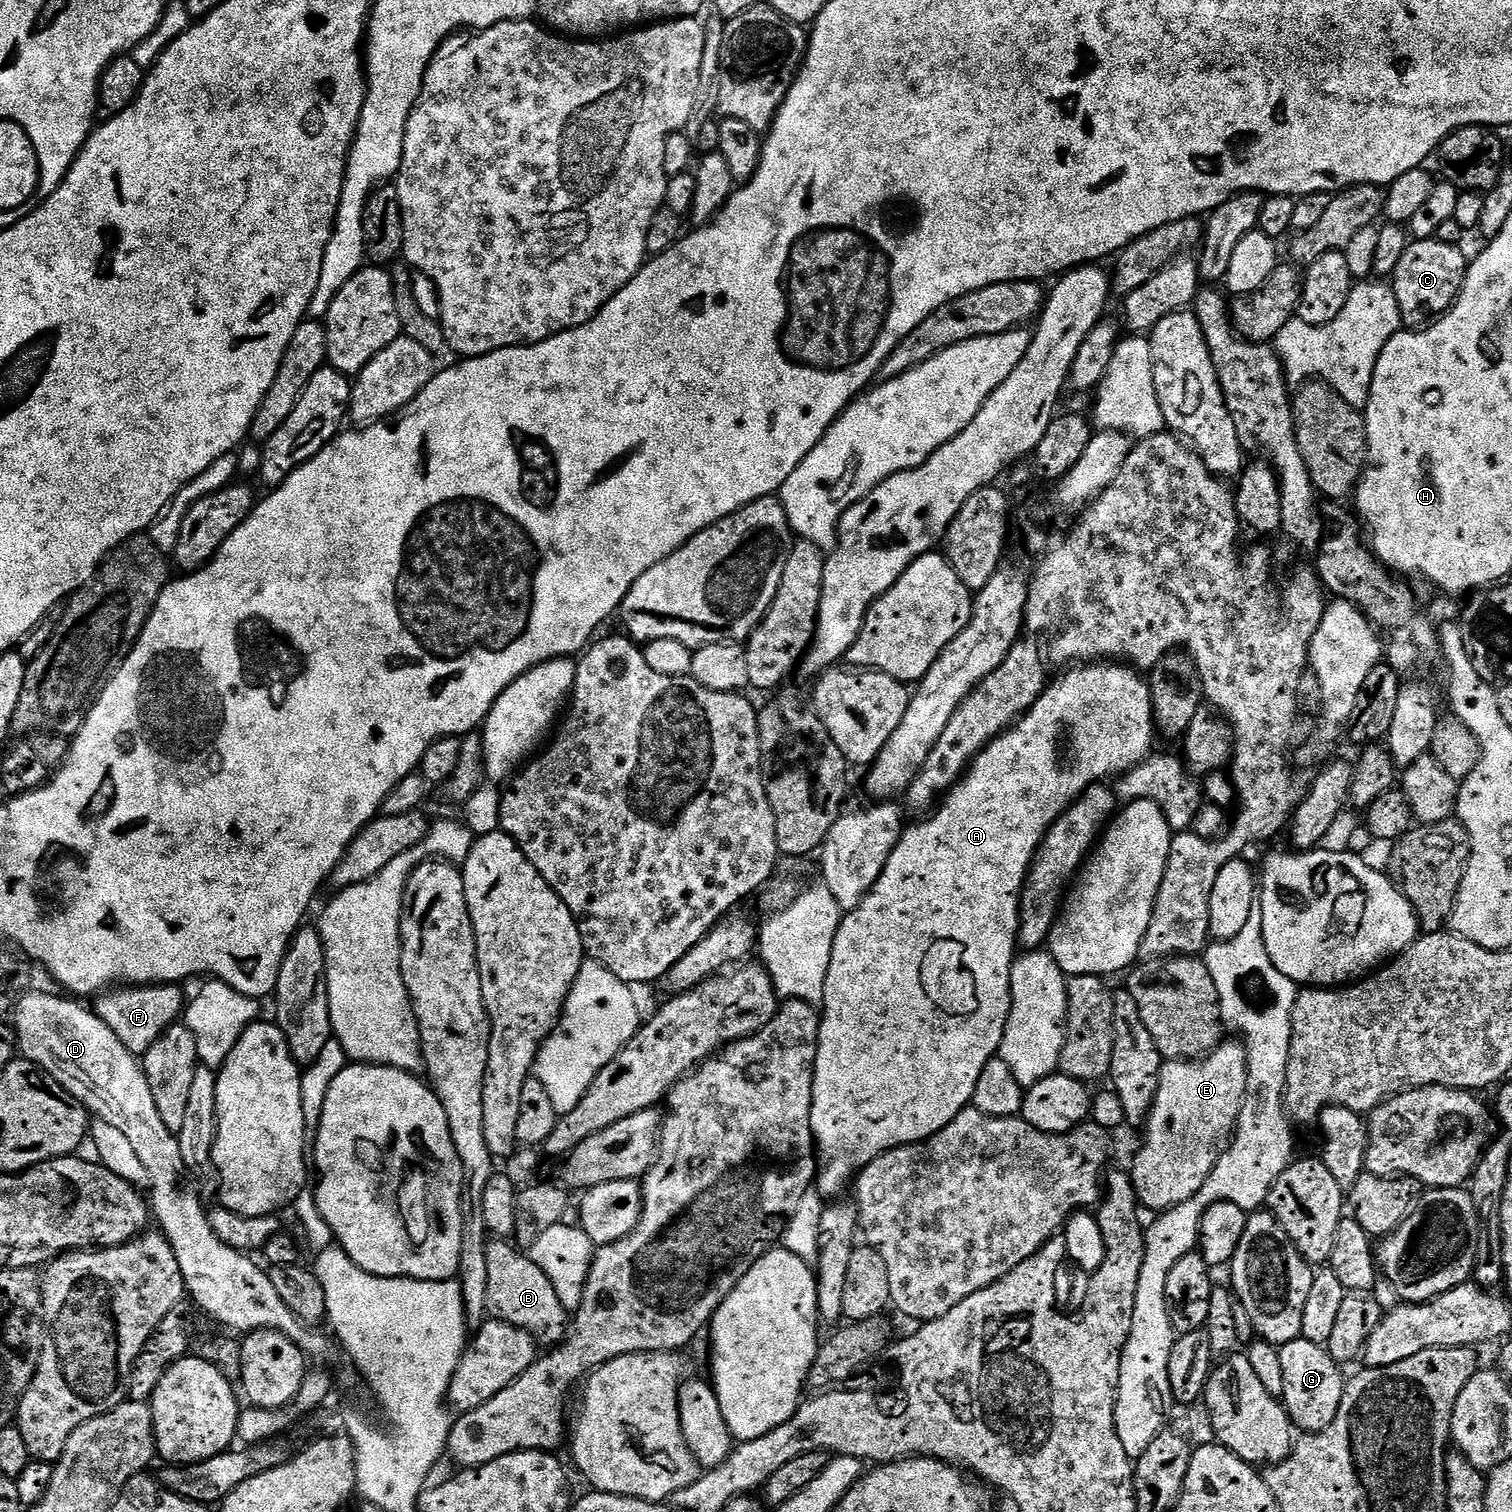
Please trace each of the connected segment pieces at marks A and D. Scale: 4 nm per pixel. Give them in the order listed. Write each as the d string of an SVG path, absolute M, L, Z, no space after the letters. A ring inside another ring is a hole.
M1088 662L1088 663L1085 663L1085 664L1084 664L1084 665L1083 665L1083 666L1076 666L1076 667L1073 667L1073 668L1072 668L1072 669L1071 669L1071 670L1068 670L1068 671L1072 671L1072 670L1073 670L1073 672L1068 672L1068 673L1066 673L1066 674L1065 674L1065 676L1060 676L1060 677L1058 677L1058 678L1057 678L1057 680L1056 680L1056 681L1054 681L1054 682L1053 682L1053 684L1052 684L1052 681L1051 681L1051 683L1049 683L1049 684L1048 684L1048 685L1047 685L1047 687L1045 687L1045 689L1044 689L1044 692L1043 692L1043 693L1042 693L1042 695L1041 695L1041 696L1040 696L1040 697L1039 697L1039 698L1038 698L1038 702L1034 702L1034 706L1033 706L1033 707L1032 707L1032 708L1029 708L1029 709L1028 709L1028 711L1027 711L1027 713L1026 713L1026 714L1025 714L1025 715L1023 715L1023 716L1021 716L1021 717L1020 717L1020 719L1019 719L1019 720L1017 720L1017 721L1016 721L1016 723L1015 723L1015 724L1013 724L1013 725L1012 725L1012 727L1011 727L1011 728L1009 728L1009 729L1008 729L1008 731L1006 731L1006 732L1004 732L1004 733L1002 733L1002 734L1001 734L1001 735L1000 735L1000 736L997 736L997 737L996 737L996 739L995 739L995 740L993 740L993 741L992 741L992 743L991 743L991 744L987 744L987 746L986 746L986 747L984 747L984 749L982 749L982 750L981 750L981 752L980 752L980 753L978 753L978 755L976 755L976 758L975 758L975 760L973 760L973 761L972 761L972 763L971 763L971 765L970 765L970 767L969 767L969 769L968 769L968 771L967 771L967 772L965 772L965 774L964 774L964 778L963 778L963 780L961 780L961 781L960 781L960 783L959 783L959 784L955 784L955 785L954 785L954 787L953 787L953 788L952 788L952 789L950 789L950 790L949 790L949 792L948 792L948 793L946 793L946 795L945 795L945 796L944 796L944 797L943 797L943 799L941 799L941 800L940 800L940 801L939 801L939 804L938 804L938 807L937 807L937 808L936 808L936 809L935 809L935 811L933 811L933 812L932 812L932 813L931 813L931 815L929 815L929 816L928 816L928 817L927 817L927 818L924 818L924 819L928 819L928 818L929 818L929 820L924 820L924 821L922 821L922 822L921 822L921 824L916 824L916 825L914 825L914 826L913 826L913 828L912 828L912 825L911 825L911 826L908 826L908 827L905 827L905 830L904 830L904 833L902 833L902 834L901 834L901 835L900 835L900 841L899 841L899 842L898 842L898 846L894 846L894 850L893 850L893 851L892 851L892 853L891 853L891 854L890 854L890 858L889 858L889 859L888 859L888 861L887 861L887 862L886 862L886 866L885 866L885 867L884 867L884 869L883 869L883 870L882 870L882 874L881 874L881 875L880 875L880 877L879 877L879 878L878 878L878 882L874 882L874 886L873 886L873 887L872 887L872 888L871 888L871 889L870 889L870 890L869 890L869 891L868 891L868 893L867 893L867 894L866 894L866 898L862 898L862 902L861 902L861 903L860 903L860 904L859 904L859 905L858 905L858 907L857 907L857 908L856 908L856 909L855 909L855 910L854 910L854 911L853 911L853 912L850 912L850 913L847 913L847 915L845 915L845 916L844 916L844 917L843 917L843 920L842 920L842 922L841 922L841 925L840 925L840 926L838 926L838 932L837 932L837 936L836 936L836 937L835 937L835 938L834 938L834 944L833 944L833 953L832 953L832 954L830 954L830 966L829 966L829 973L828 973L828 974L826 974L826 980L825 980L825 994L824 994L824 1001L823 1001L823 1003L822 1003L822 1015L821 1015L821 1017L820 1017L820 1037L819 1037L819 1038L818 1038L818 1054L817 1054L817 1055L816 1055L816 1069L815 1069L815 1070L814 1070L814 1090L813 1090L813 1091L812 1091L812 1109L811 1109L811 1110L810 1110L810 1114L809 1114L809 1118L810 1118L810 1122L811 1122L811 1123L812 1123L812 1132L813 1132L813 1134L814 1134L814 1136L815 1136L815 1151L816 1151L816 1152L817 1152L817 1153L818 1153L818 1171L817 1171L817 1174L816 1174L816 1178L815 1178L815 1181L814 1181L814 1184L815 1184L815 1187L816 1187L816 1188L817 1188L817 1189L818 1189L818 1191L819 1191L819 1193L820 1193L820 1195L821 1195L821 1197L824 1197L824 1198L836 1198L836 1197L839 1197L839 1196L836 1196L836 1195L838 1195L838 1194L839 1194L839 1192L840 1192L840 1191L842 1191L842 1190L843 1190L843 1188L844 1188L844 1187L846 1187L846 1186L847 1186L847 1184L848 1184L848 1187L849 1187L849 1185L851 1185L851 1184L852 1184L852 1183L853 1183L853 1181L855 1181L855 1179L856 1179L856 1177L857 1177L857 1176L859 1176L859 1174L860 1174L860 1172L861 1172L861 1170L863 1170L863 1169L864 1169L864 1167L865 1167L865 1166L867 1166L867 1165L868 1165L868 1164L869 1164L869 1163L870 1163L870 1162L874 1162L874 1158L878 1158L878 1157L879 1157L879 1156L881 1156L881 1155L882 1155L882 1154L886 1154L886 1153L887 1153L887 1152L889 1152L889 1151L890 1151L890 1150L894 1150L894 1149L895 1149L895 1148L897 1148L897 1147L898 1147L898 1146L906 1146L906 1145L907 1145L907 1144L916 1144L916 1143L918 1143L918 1142L919 1142L919 1140L929 1140L929 1139L930 1139L930 1138L931 1138L931 1137L932 1137L932 1135L933 1135L933 1134L935 1134L935 1132L937 1132L937 1131L938 1131L938 1130L942 1130L942 1129L943 1129L943 1128L945 1128L945 1126L946 1126L946 1125L948 1125L948 1123L950 1123L950 1121L951 1121L951 1120L953 1120L953 1118L954 1118L954 1117L956 1117L956 1116L957 1116L957 1115L958 1115L958 1113L959 1113L959 1112L961 1112L961 1111L962 1111L962 1109L964 1109L964 1108L966 1108L966 1107L969 1107L969 1105L971 1105L971 1102L972 1102L972 1095L973 1095L973 1094L974 1094L974 1086L978 1086L978 1078L979 1078L979 1077L981 1077L981 1075L982 1075L982 1070L986 1070L986 1062L990 1062L990 1061L991 1061L991 1060L994 1060L994 1059L997 1059L997 1056L998 1056L998 1053L999 1053L999 1050L1000 1050L1000 1043L1001 1043L1001 1042L1002 1042L1002 1038L1003 1038L1003 1037L1004 1037L1004 1031L1005 1031L1005 1030L1006 1030L1006 1022L1007 1022L1007 1021L1008 1021L1008 1015L1009 1015L1009 1014L1010 1014L1010 1006L1011 1006L1011 1005L1012 1005L1012 987L1011 987L1011 986L1010 986L1010 970L1011 970L1011 969L1012 969L1012 962L1013 962L1013 960L1015 960L1015 959L1016 959L1016 957L1017 957L1017 955L1018 955L1018 937L1019 937L1019 935L1020 935L1020 900L1021 900L1021 897L1022 897L1022 893L1023 893L1023 891L1024 891L1024 881L1025 881L1025 880L1027 880L1027 878L1028 878L1028 873L1029 873L1029 871L1030 871L1030 869L1031 869L1031 866L1032 866L1032 862L1033 862L1033 859L1034 859L1034 857L1035 857L1035 855L1036 855L1036 853L1037 853L1037 851L1038 851L1038 849L1039 849L1039 847L1040 847L1040 845L1041 845L1041 844L1043 844L1043 842L1044 842L1044 835L1046 835L1046 833L1048 833L1048 827L1049 827L1049 826L1050 826L1050 825L1051 825L1051 824L1053 824L1053 823L1054 823L1054 822L1055 822L1055 821L1056 821L1056 819L1058 819L1058 817L1060 817L1060 815L1061 815L1061 814L1063 814L1063 812L1065 812L1065 811L1066 811L1066 810L1067 810L1067 809L1068 809L1068 807L1069 807L1069 806L1070 806L1070 805L1071 805L1071 804L1072 804L1072 803L1074 803L1074 802L1075 802L1075 801L1076 801L1076 800L1078 800L1078 799L1079 799L1079 798L1080 798L1080 796L1081 796L1081 795L1082 795L1082 794L1083 794L1083 792L1085 792L1085 791L1086 791L1086 790L1087 790L1087 788L1092 788L1092 787L1093 787L1093 786L1094 786L1094 785L1096 785L1096 784L1098 784L1098 783L1101 783L1101 782L1108 782L1108 779L1110 779L1110 778L1111 778L1111 776L1114 776L1114 777L1113 777L1113 778L1120 778L1120 777L1122 777L1122 776L1124 776L1124 774L1125 774L1125 773L1128 773L1128 772L1129 772L1129 771L1131 771L1131 769L1132 769L1132 768L1134 768L1134 767L1136 767L1136 766L1137 766L1137 765L1139 765L1139 764L1141 764L1141 763L1143 763L1143 761L1144 761L1144 760L1146 760L1146 759L1147 759L1147 758L1148 758L1148 757L1149 757L1149 755L1150 755L1150 753L1151 753L1151 752L1152 752L1152 751L1153 751L1153 748L1152 748L1152 739L1154 739L1154 738L1155 738L1155 736L1158 736L1158 729L1157 729L1157 727L1156 727L1156 725L1155 725L1155 723L1154 723L1154 713L1153 713L1153 711L1152 711L1152 690L1151 690L1151 687L1150 687L1150 684L1149 684L1149 681L1148 681L1148 680L1147 680L1147 679L1145 679L1145 677L1144 677L1144 680L1143 680L1143 678L1142 678L1142 677L1140 677L1140 676L1143 676L1143 675L1141 675L1141 673L1140 673L1140 672L1139 672L1139 671L1137 671L1137 669L1136 669L1136 668L1135 668L1135 667L1132 667L1132 666L1125 666L1125 665L1124 665L1124 664L1123 664L1123 663L1120 663L1120 662Z
M29 991L16 1001L14 1009L15 1043L18 1045L18 1052L23 1059L35 1064L41 1072L53 1076L61 1084L68 1095L73 1096L80 1104L88 1109L95 1119L110 1122L117 1130L126 1134L130 1146L138 1154L142 1166L146 1166L146 1174L150 1174L150 1188L147 1189L146 1199L150 1205L151 1215L158 1223L159 1231L170 1242L174 1250L174 1258L178 1258L178 1270L182 1270L184 1287L187 1295L209 1316L221 1324L221 1329L231 1330L236 1334L247 1334L257 1332L265 1328L280 1332L289 1336L305 1354L305 1357L324 1356L328 1352L328 1340L315 1327L303 1324L293 1314L290 1306L278 1298L278 1290L274 1290L274 1282L270 1282L267 1271L255 1264L251 1255L234 1250L214 1234L211 1222L208 1221L208 1212L196 1193L197 1185L190 1179L188 1172L182 1162L182 1150L178 1146L178 1138L175 1132L166 1130L166 1122L158 1115L158 1106L155 1105L154 1094L151 1093L150 1084L146 1080L141 1061L98 1018L91 1007L83 1008L81 1001L76 998L69 998L67 995L55 996L52 992Z

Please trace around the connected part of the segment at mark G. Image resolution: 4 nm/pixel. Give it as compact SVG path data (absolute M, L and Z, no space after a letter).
M1303 1338L1279 1345L1279 1349L1282 1358L1282 1403L1293 1425L1304 1434L1326 1430L1342 1406L1346 1376L1340 1373L1343 1372L1341 1365L1328 1353L1325 1345Z

